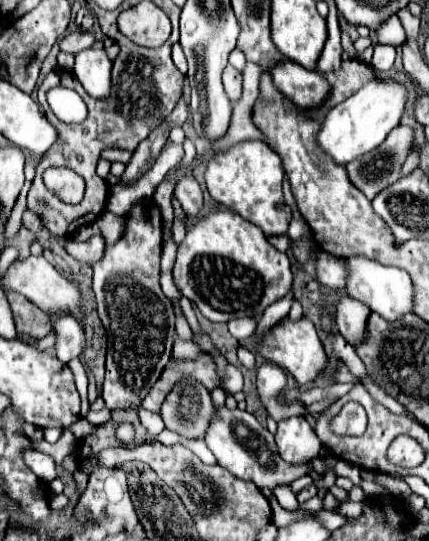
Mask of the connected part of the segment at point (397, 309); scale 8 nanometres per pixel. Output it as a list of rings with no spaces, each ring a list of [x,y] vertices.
[[[351,257],[347,259],[349,279],[347,293],[349,297],[365,303],[373,313],[379,313],[387,321],[397,321],[405,313],[413,313],[413,285],[409,273],[397,267],[385,267],[377,261],[369,261],[367,257]]]

